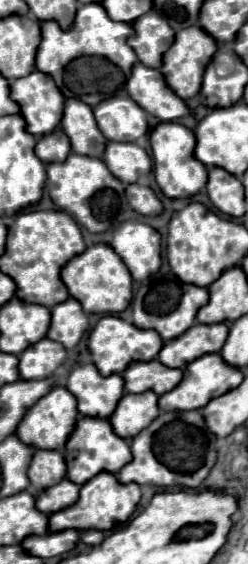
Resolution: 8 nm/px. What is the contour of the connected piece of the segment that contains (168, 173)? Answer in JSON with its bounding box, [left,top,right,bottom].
[151,121,207,199]

